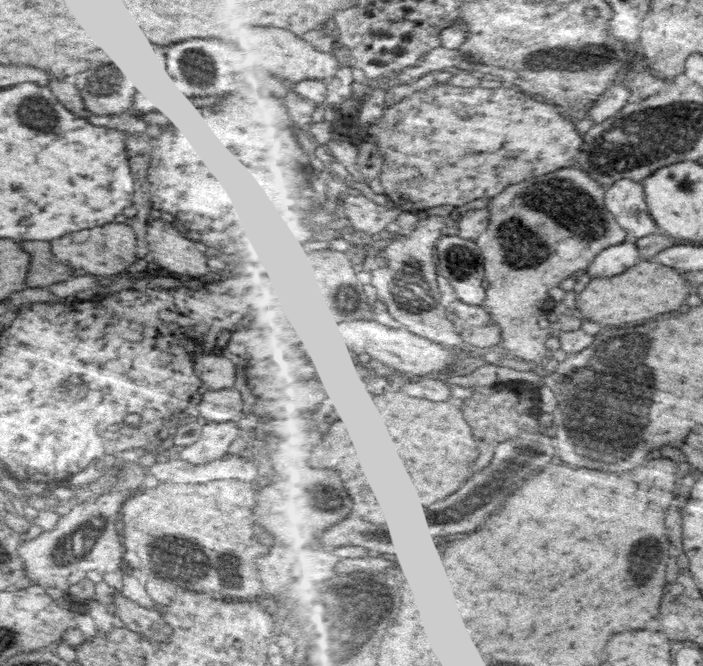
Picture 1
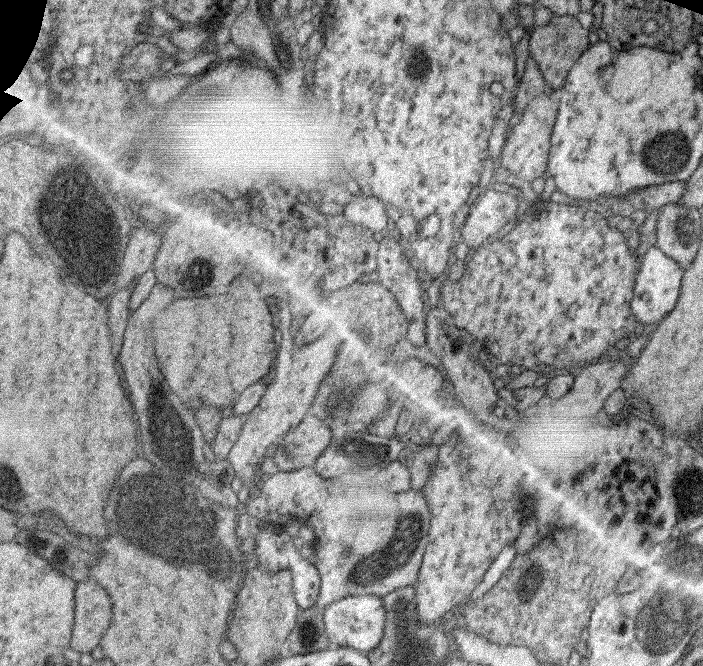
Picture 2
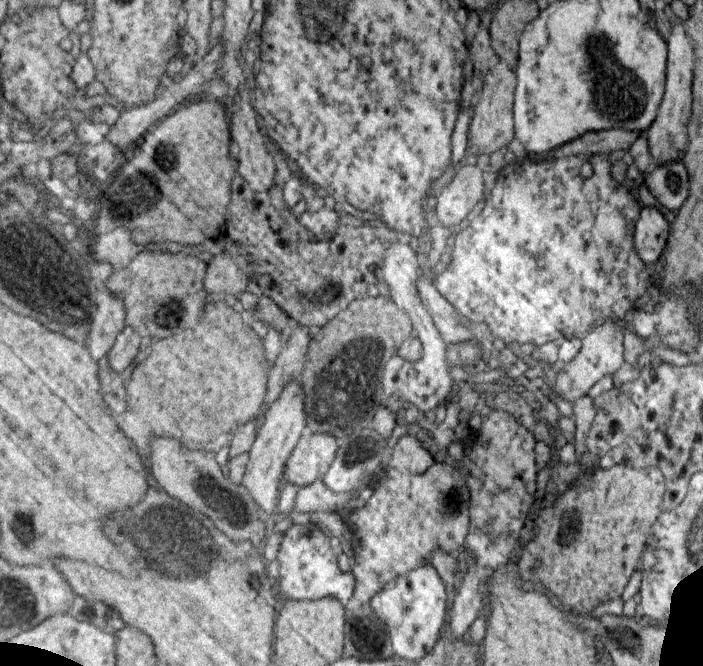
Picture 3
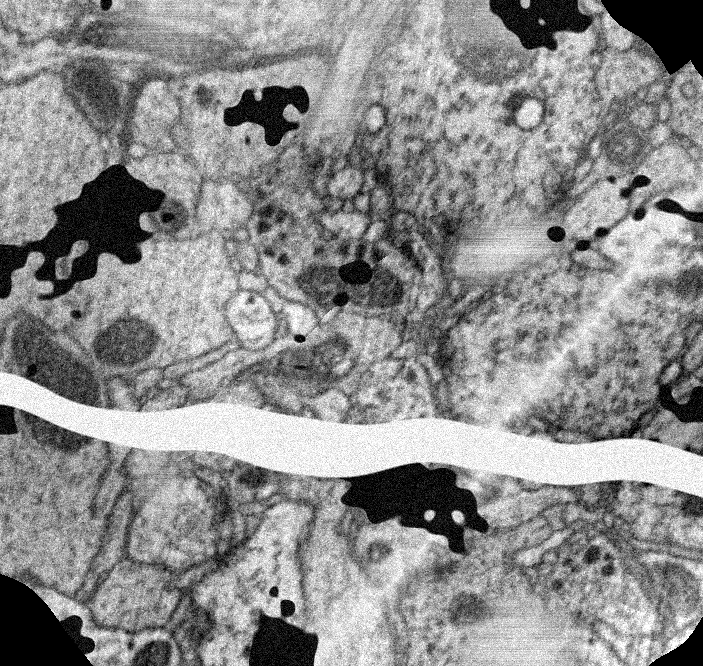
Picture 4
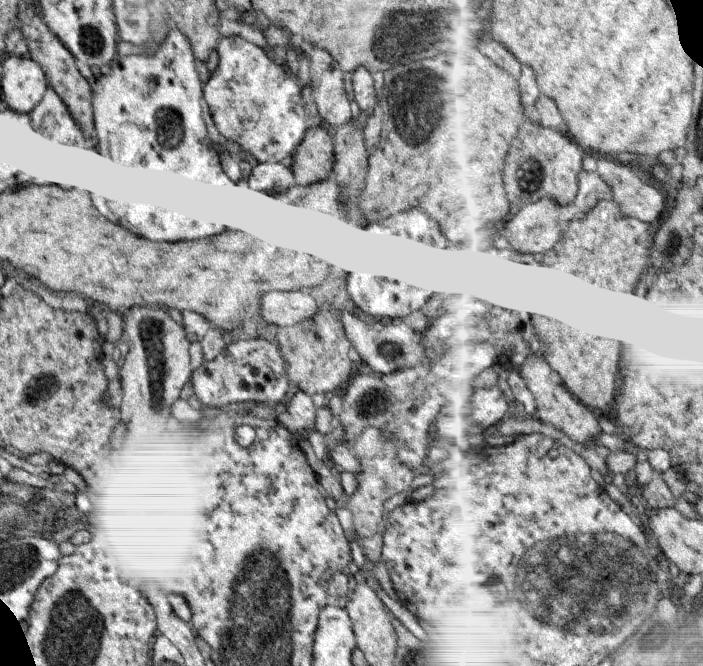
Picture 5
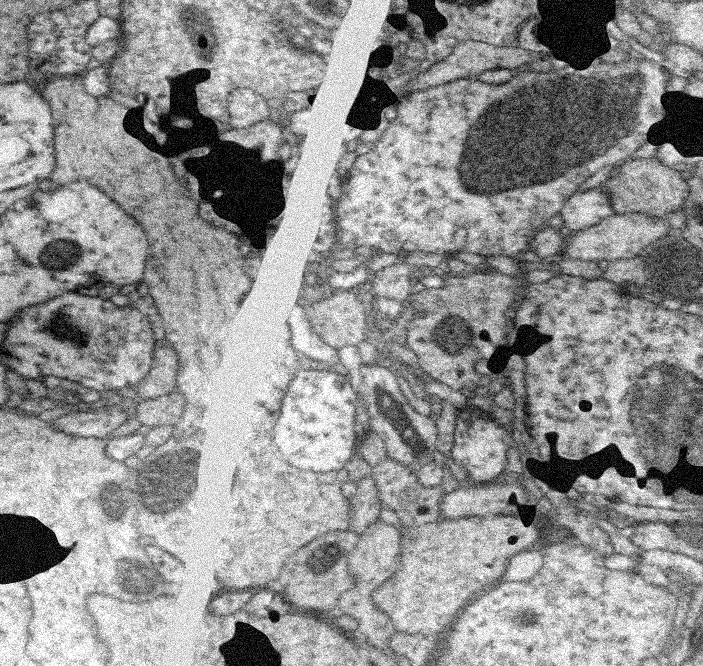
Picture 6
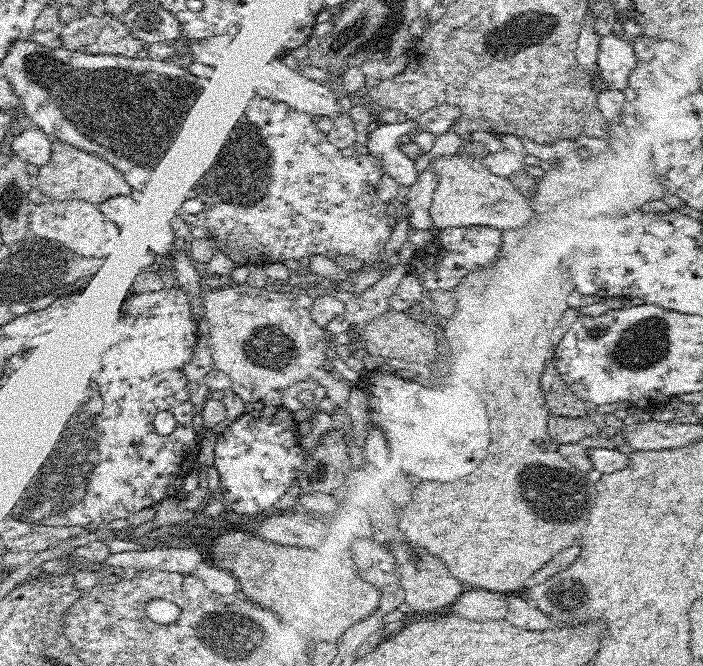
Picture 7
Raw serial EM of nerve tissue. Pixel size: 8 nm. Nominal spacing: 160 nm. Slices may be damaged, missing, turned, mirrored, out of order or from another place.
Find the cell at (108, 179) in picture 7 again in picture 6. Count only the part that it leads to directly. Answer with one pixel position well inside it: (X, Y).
(643, 185)

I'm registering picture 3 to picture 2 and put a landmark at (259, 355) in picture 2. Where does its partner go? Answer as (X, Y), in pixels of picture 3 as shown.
(256, 370)

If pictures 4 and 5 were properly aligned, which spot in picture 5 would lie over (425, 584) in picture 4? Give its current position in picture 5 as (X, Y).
(89, 345)

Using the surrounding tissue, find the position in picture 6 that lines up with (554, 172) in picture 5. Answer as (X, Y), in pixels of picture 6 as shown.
(338, 574)

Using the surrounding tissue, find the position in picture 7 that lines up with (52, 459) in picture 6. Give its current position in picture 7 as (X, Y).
(667, 466)

